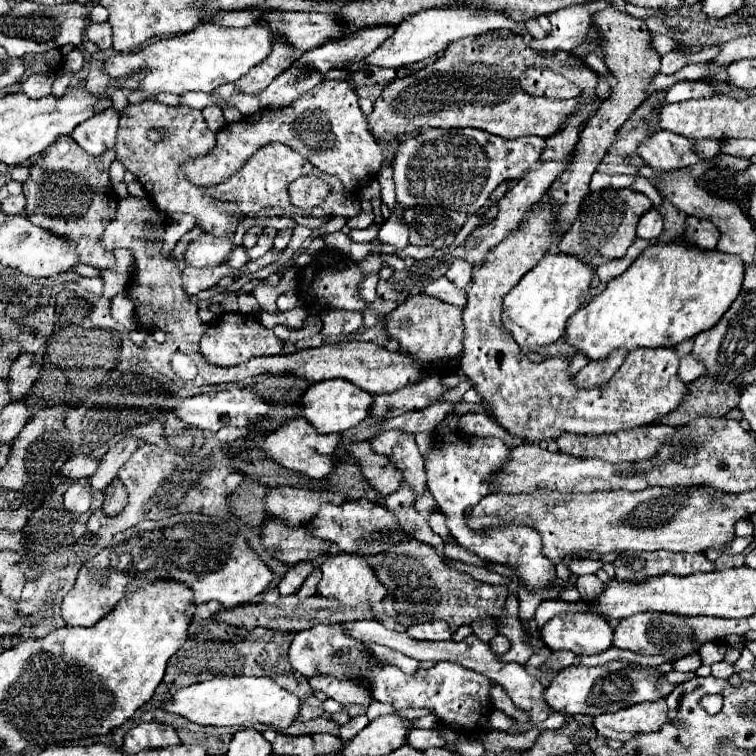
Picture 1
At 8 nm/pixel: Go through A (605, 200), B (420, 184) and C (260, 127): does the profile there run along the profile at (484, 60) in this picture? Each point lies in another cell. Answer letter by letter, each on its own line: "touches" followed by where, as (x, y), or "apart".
A: apart
B: touches (476, 128)
C: touches (367, 123)

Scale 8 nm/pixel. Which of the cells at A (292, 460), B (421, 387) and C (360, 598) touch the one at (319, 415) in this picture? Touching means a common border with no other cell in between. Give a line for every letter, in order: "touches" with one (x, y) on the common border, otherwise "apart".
A: touches (315, 429)
B: touches (370, 405)
C: apart

